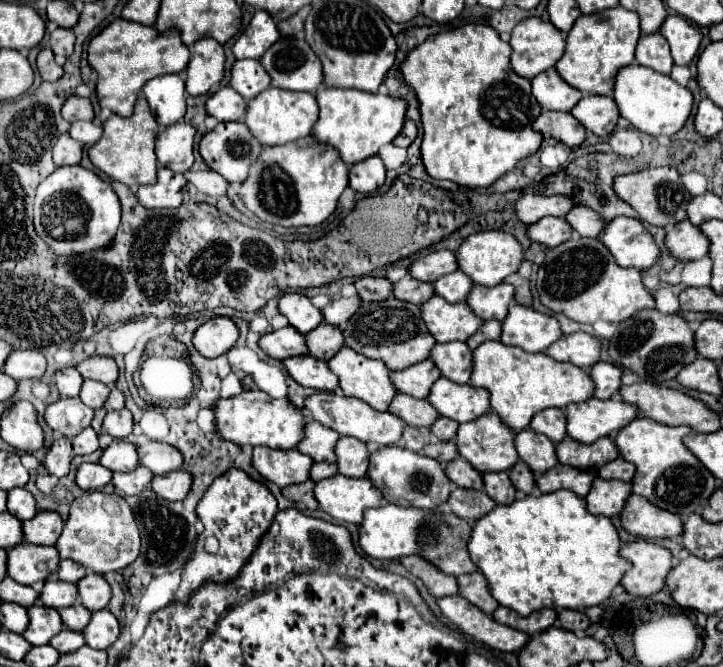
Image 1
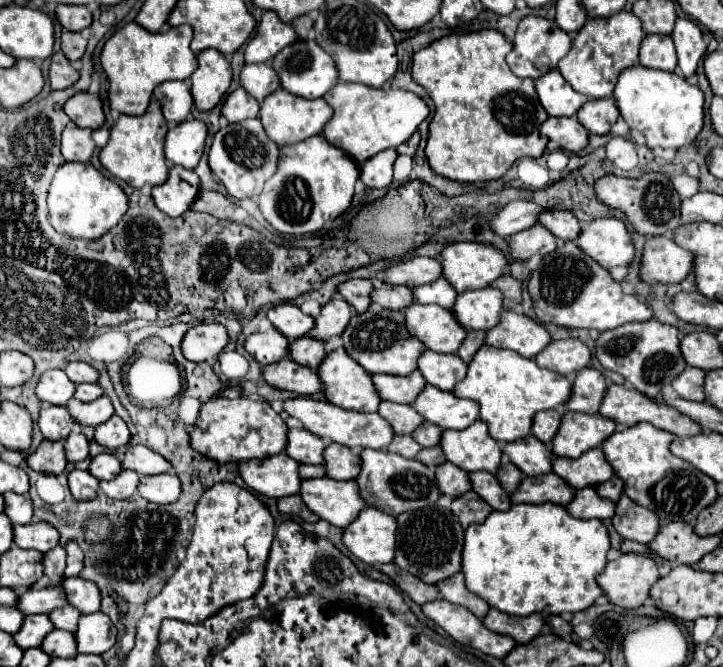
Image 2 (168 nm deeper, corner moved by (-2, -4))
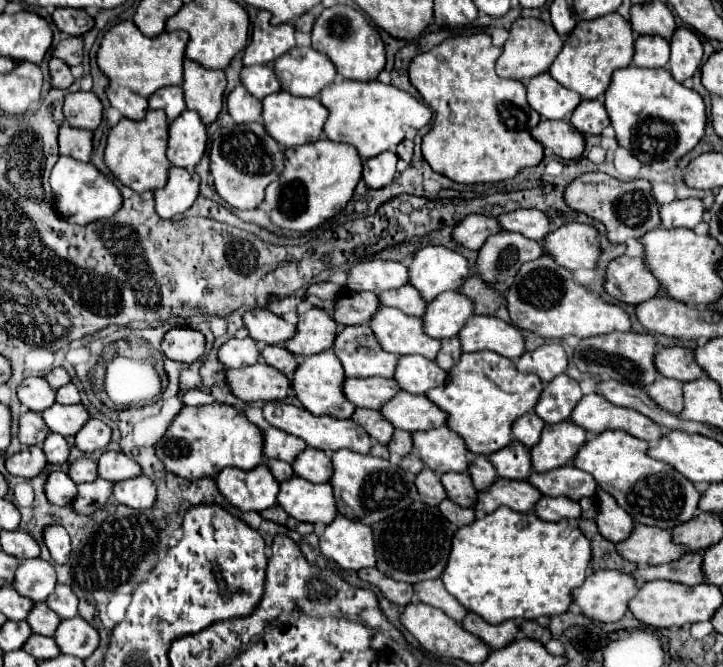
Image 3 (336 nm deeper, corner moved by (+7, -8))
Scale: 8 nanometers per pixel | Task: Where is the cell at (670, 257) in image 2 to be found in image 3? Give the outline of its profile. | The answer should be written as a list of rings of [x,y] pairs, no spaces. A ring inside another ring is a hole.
[[[638,239],[626,242],[626,252],[607,268],[605,290],[627,304],[641,304],[659,292],[659,280],[647,272],[643,246]]]

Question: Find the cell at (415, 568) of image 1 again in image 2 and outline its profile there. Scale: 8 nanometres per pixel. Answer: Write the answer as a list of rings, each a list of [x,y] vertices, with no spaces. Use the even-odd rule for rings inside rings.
[[[382,564],[380,572],[384,572],[386,576],[390,576],[400,590],[404,590],[416,604],[426,604],[428,600],[434,600],[440,596],[438,588],[432,584],[424,584],[422,580],[416,580],[414,576],[408,576],[408,572],[400,572],[400,568],[396,568],[396,564]]]

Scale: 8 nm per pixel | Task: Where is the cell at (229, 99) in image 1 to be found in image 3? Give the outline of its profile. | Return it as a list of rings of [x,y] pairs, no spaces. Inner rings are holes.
[[[239,84],[227,96],[227,112],[235,122],[255,122],[261,116],[261,102]]]

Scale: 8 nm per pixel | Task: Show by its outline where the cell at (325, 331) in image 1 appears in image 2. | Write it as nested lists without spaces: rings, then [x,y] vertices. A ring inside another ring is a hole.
[[[308,336],[304,338],[296,338],[294,342],[290,342],[288,346],[288,354],[294,362],[306,366],[306,368],[318,368],[320,358],[324,358],[324,344],[318,340],[312,340]]]

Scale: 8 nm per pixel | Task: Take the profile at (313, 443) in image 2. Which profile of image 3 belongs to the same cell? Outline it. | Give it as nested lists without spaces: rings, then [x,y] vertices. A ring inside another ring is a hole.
[[[267,428],[263,430],[263,438],[265,438],[265,456],[267,458],[275,458],[275,460],[283,460],[283,462],[295,462],[295,456],[299,456],[299,452],[303,452],[303,448],[307,448],[307,444],[303,444],[303,440],[279,432],[277,428]]]

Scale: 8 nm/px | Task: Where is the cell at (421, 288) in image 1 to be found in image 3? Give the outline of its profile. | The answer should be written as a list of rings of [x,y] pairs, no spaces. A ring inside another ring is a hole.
[[[345,292],[331,312],[335,322],[349,324],[367,324],[369,318],[381,308],[379,296],[375,292]]]

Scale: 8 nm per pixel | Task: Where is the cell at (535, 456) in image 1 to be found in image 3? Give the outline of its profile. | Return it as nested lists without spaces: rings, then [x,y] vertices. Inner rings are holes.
[[[513,440],[507,448],[491,454],[491,462],[497,468],[497,474],[507,480],[527,480],[531,474],[531,454],[529,448]]]

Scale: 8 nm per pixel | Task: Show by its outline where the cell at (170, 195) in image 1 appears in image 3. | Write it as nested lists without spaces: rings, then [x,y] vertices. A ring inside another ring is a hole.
[[[173,166],[169,170],[169,180],[165,188],[159,188],[155,194],[155,212],[161,218],[175,218],[189,210],[199,196],[199,176],[185,168]]]

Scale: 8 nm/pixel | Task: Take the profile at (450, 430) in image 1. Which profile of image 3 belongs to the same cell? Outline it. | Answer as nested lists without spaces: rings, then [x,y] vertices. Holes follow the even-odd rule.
[[[395,430],[391,442],[387,444],[389,452],[399,454],[399,456],[407,456],[409,452],[413,452],[413,444],[411,444],[411,434],[407,430]]]

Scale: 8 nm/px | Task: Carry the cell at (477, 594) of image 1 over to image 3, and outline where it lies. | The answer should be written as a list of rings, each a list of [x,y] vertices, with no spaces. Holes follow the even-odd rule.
[[[439,578],[437,580],[425,580],[423,584],[415,584],[413,588],[415,588],[415,594],[421,602],[435,606],[435,608],[441,608],[447,616],[451,616],[457,622],[461,622],[463,616],[467,614],[463,604],[453,600],[453,596],[443,588],[443,580],[439,580]]]

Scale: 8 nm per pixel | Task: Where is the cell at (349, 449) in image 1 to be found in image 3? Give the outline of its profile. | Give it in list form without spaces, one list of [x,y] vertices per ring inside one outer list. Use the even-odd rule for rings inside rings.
[[[307,448],[293,462],[293,470],[297,476],[309,482],[329,482],[331,480],[331,458],[325,452]]]

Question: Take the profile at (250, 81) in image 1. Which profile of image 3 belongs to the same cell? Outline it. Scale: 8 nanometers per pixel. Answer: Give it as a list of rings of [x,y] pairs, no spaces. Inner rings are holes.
[[[245,66],[241,70],[241,84],[257,98],[263,100],[269,94],[281,90],[279,80],[273,74],[271,66]]]

